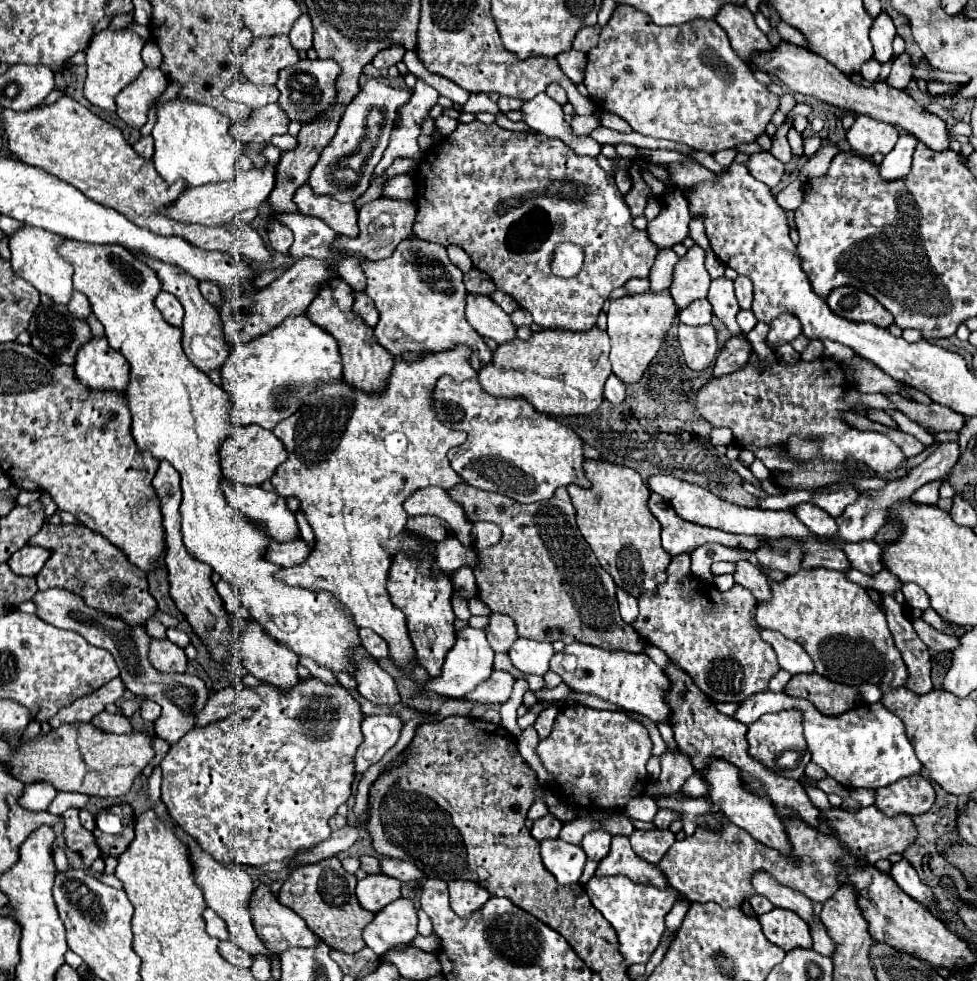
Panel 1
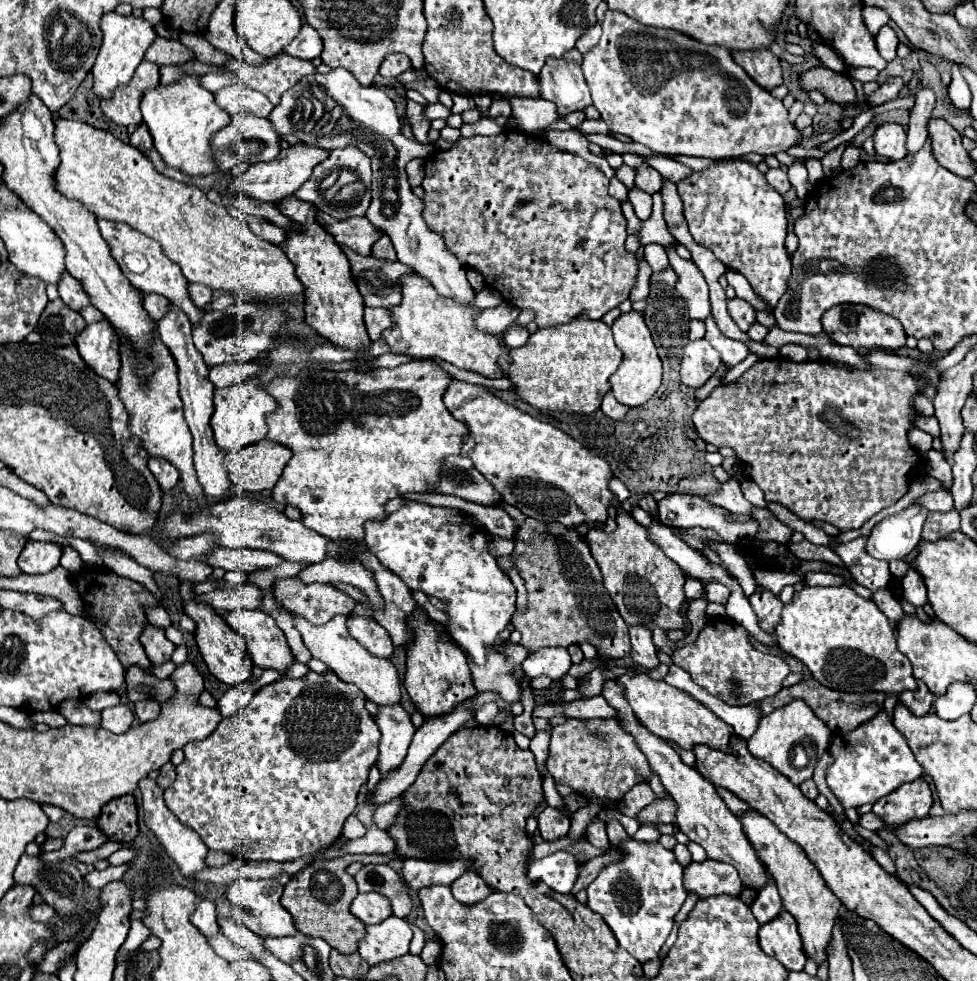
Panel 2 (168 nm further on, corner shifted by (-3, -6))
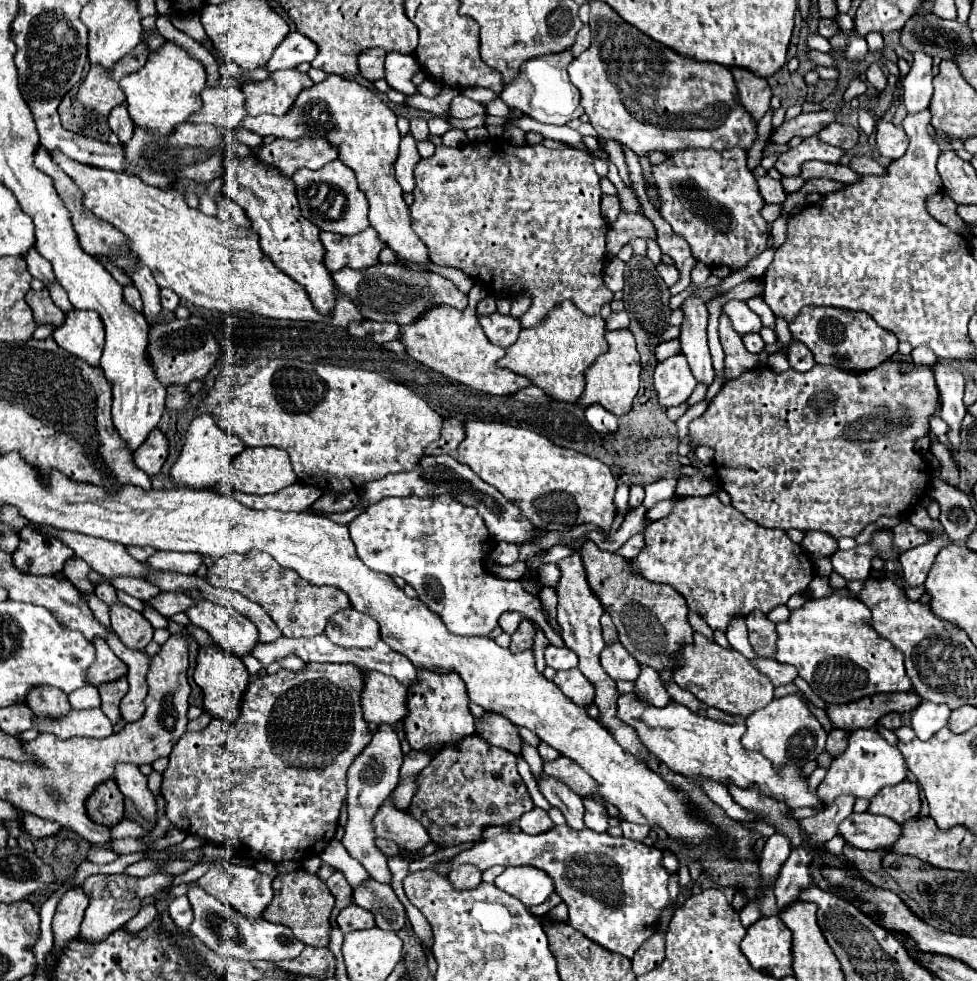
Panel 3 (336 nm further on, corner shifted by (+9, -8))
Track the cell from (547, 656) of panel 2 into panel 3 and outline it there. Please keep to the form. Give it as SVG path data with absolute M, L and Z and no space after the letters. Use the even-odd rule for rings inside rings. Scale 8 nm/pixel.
M550 645L546 649L546 665L554 667L556 671L560 671L560 669L574 669L578 665L578 657L568 647L554 647L554 645Z

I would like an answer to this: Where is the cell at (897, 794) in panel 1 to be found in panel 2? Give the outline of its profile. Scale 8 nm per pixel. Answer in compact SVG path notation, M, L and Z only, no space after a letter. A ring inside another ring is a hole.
M916 779L904 783L890 795L878 799L872 807L880 819L884 819L886 827L900 827L912 819L928 817L932 807L932 791L924 779Z

